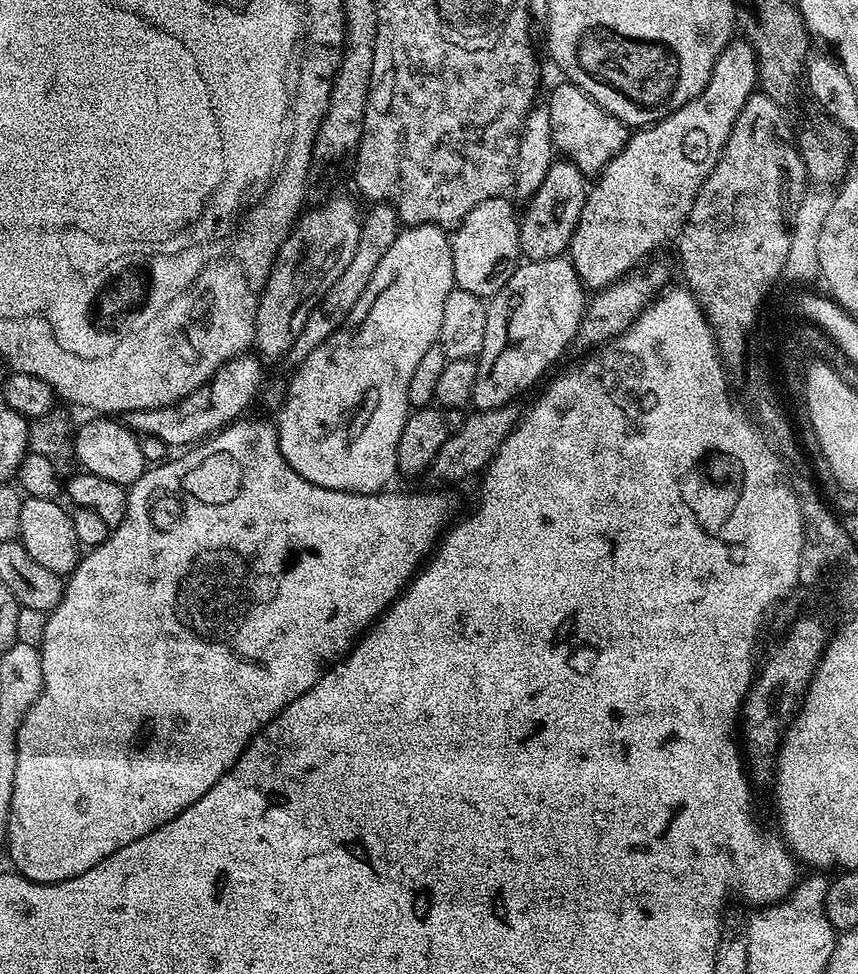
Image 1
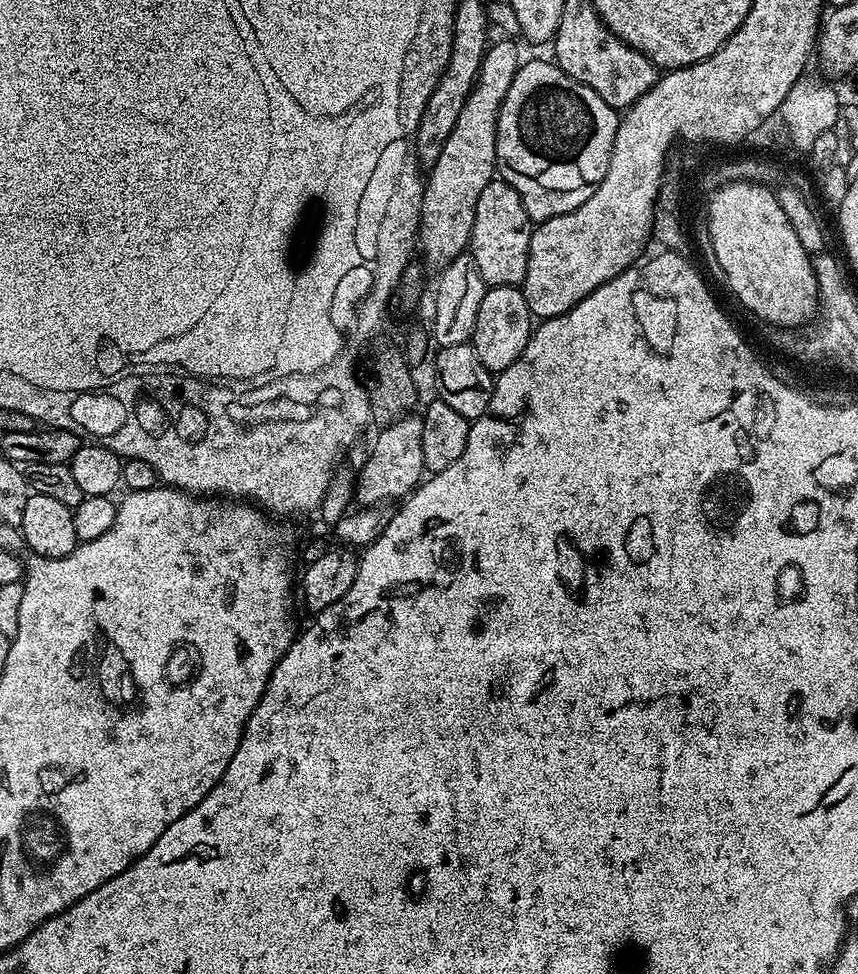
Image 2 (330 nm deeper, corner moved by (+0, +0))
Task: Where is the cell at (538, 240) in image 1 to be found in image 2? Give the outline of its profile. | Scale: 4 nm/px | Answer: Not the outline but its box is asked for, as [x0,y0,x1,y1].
[496,59,620,222]

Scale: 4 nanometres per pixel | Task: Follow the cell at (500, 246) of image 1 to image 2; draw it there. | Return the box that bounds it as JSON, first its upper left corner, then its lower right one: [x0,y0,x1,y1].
[470,179,533,288]

